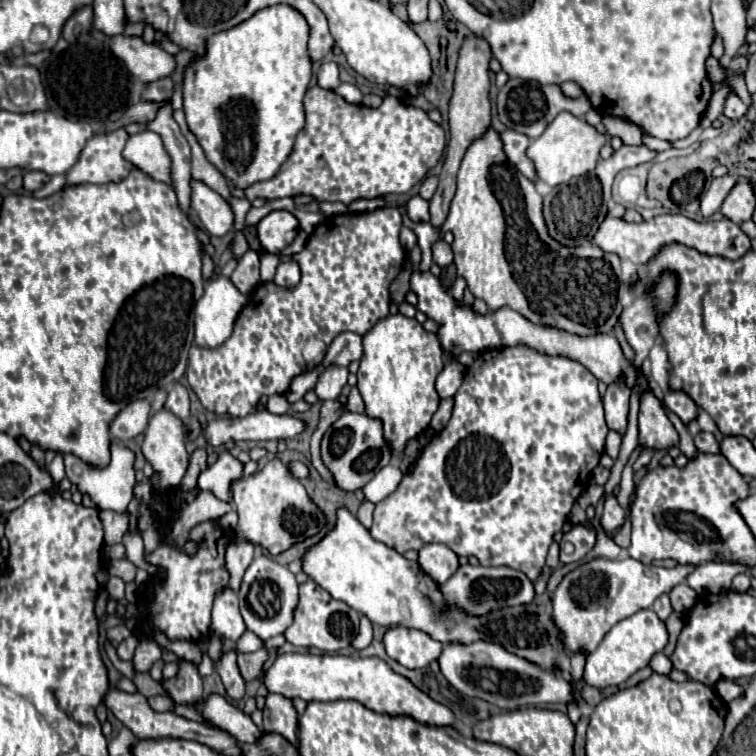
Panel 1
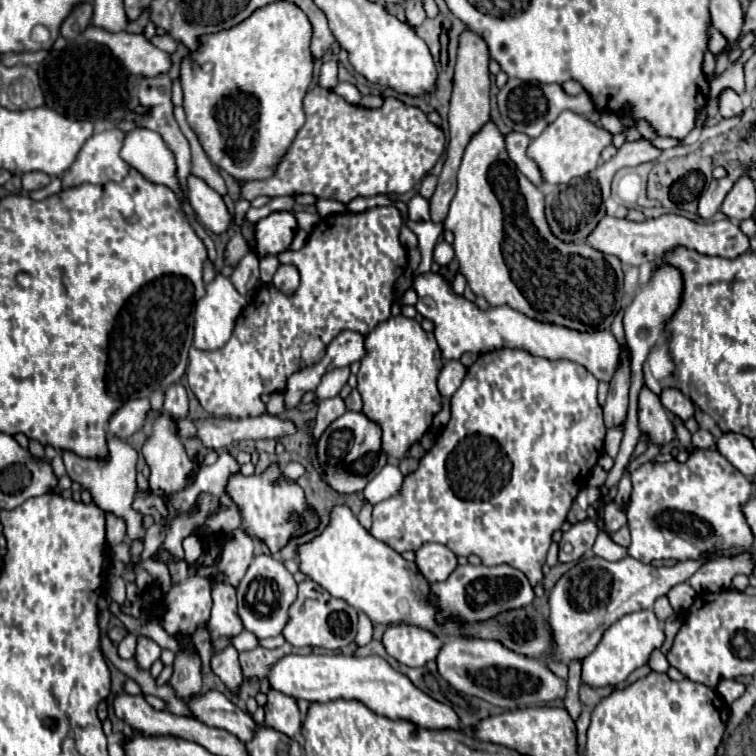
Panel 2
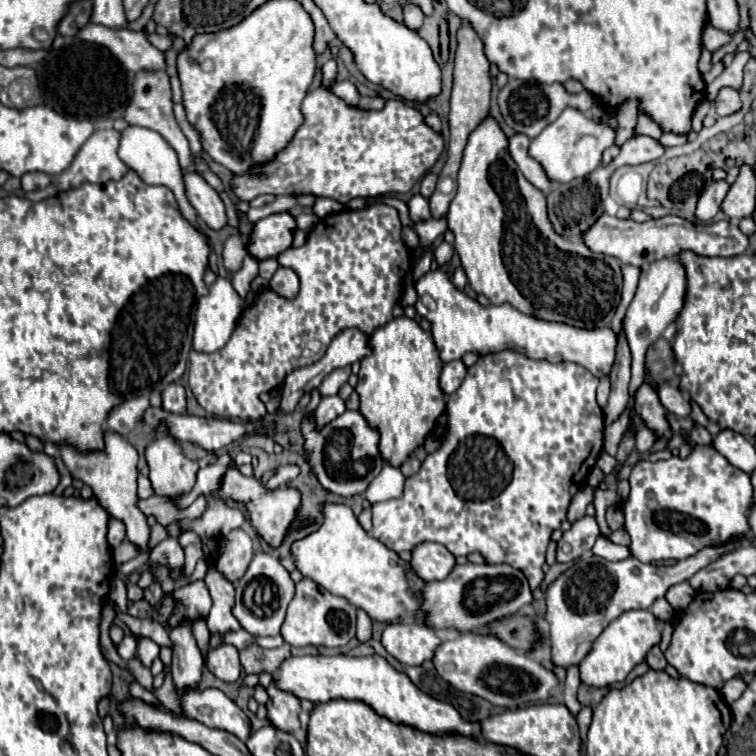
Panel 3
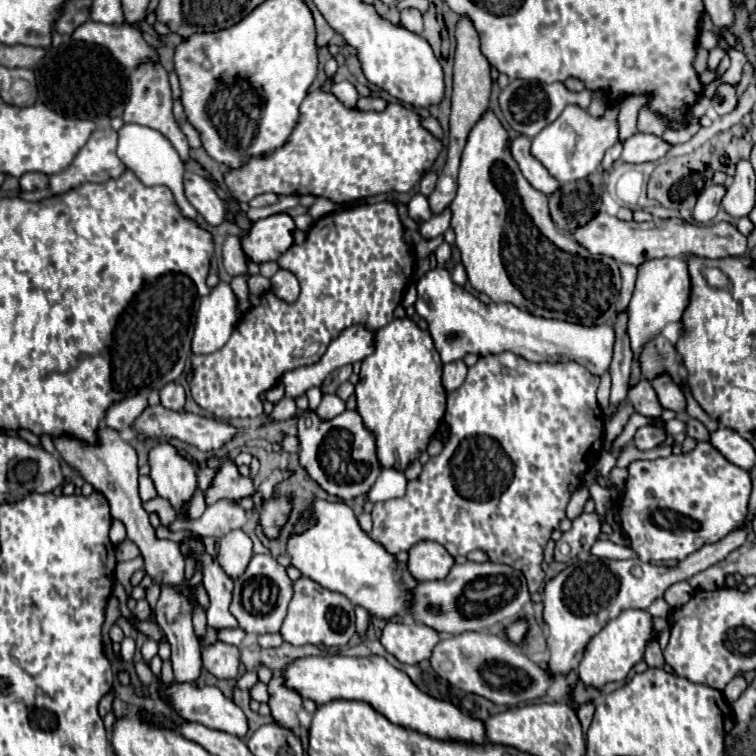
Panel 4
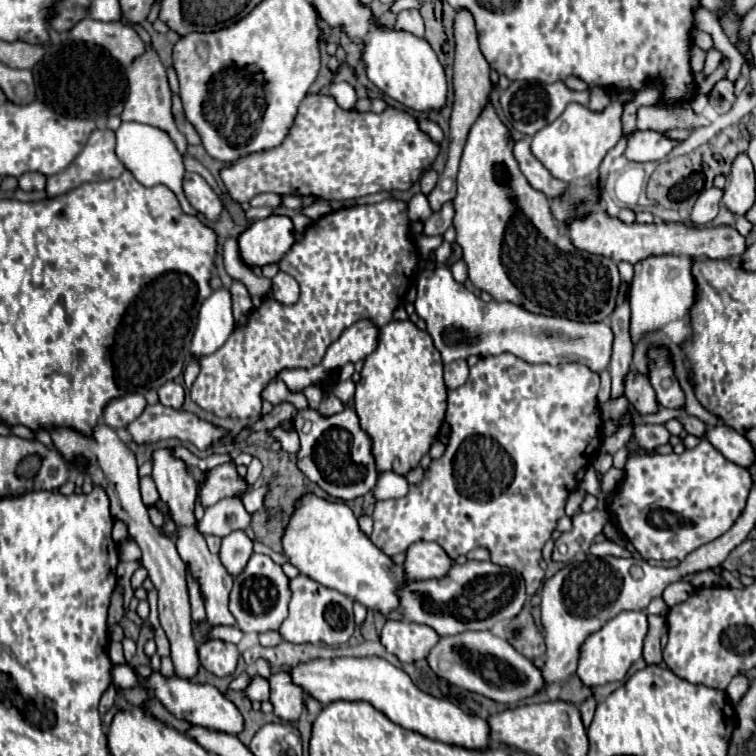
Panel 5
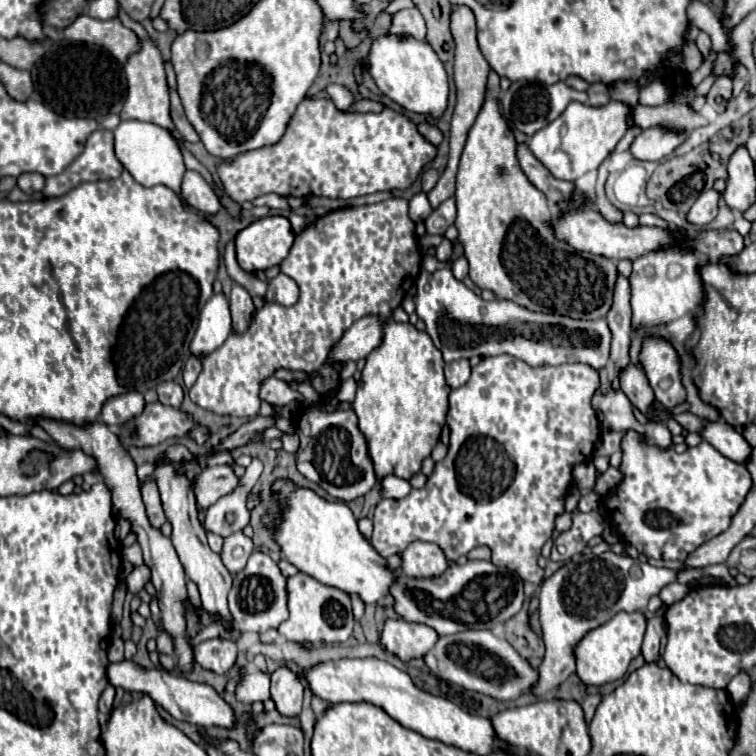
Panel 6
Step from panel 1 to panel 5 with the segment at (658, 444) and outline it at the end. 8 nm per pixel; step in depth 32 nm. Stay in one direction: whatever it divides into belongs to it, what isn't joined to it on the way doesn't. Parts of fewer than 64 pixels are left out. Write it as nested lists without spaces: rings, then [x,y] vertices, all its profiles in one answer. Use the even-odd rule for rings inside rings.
[[[630,370],[624,378],[624,394],[640,414],[652,414],[658,410],[654,388],[650,386],[648,378],[638,370]]]

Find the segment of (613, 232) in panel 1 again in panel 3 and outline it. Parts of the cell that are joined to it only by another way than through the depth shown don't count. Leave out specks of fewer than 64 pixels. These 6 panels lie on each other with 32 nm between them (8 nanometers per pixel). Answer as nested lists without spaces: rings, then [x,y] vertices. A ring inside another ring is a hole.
[[[600,216],[584,236],[582,242],[596,254],[606,254],[618,258],[622,264],[644,266],[648,262],[660,258],[676,258],[680,252],[690,250],[700,256],[740,256],[748,250],[748,236],[740,232],[734,222],[714,222],[714,224],[694,224],[678,216],[664,216],[658,220],[648,222],[634,222],[634,220],[620,220],[614,216]]]

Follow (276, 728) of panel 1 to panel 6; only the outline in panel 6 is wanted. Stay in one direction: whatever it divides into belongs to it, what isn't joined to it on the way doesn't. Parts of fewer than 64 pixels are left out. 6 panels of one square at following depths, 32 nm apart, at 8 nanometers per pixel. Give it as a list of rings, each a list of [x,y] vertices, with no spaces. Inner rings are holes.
[[[280,666],[270,674],[270,678],[272,678],[272,700],[276,702],[278,712],[282,712],[284,716],[300,714],[304,696],[304,684],[300,676],[288,666]]]

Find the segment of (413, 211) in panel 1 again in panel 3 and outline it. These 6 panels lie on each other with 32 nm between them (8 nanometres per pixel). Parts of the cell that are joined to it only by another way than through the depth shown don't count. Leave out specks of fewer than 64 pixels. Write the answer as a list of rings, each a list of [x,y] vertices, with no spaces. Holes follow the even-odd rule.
[[[422,194],[412,196],[412,200],[408,202],[408,210],[410,210],[410,218],[414,222],[422,222],[422,220],[430,220],[430,208],[428,208],[428,200]]]

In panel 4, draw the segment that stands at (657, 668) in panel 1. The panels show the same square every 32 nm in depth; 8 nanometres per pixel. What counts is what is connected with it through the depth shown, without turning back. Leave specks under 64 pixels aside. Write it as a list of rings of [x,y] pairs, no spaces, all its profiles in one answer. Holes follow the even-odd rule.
[[[652,640],[652,644],[648,644],[646,648],[646,654],[644,654],[644,660],[648,666],[664,666],[664,658],[662,658],[662,648],[658,644],[658,640]]]

